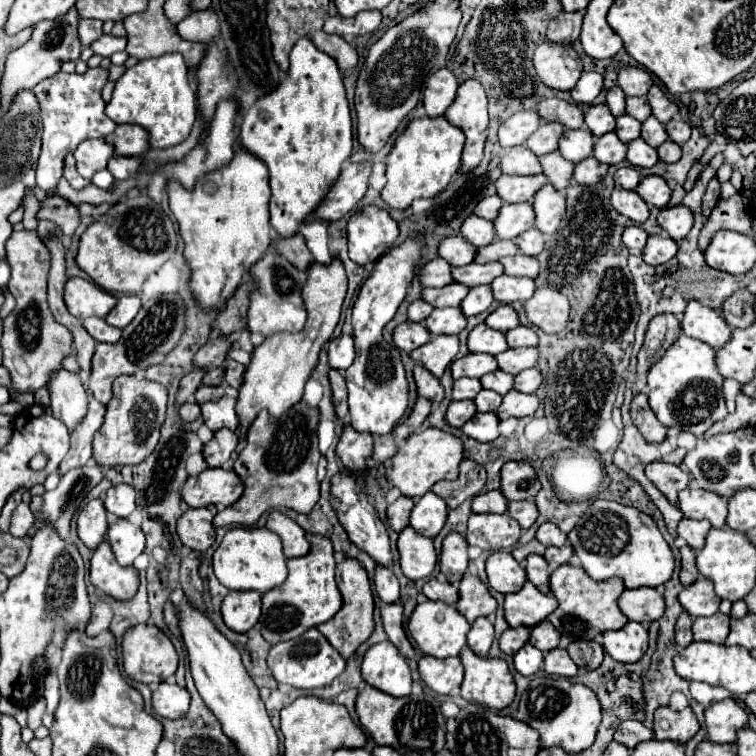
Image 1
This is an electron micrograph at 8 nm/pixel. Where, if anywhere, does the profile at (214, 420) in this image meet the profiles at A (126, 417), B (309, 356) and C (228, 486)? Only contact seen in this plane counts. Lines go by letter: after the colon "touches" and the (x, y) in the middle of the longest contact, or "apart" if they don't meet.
A: apart
B: touches (237, 412)
C: apart

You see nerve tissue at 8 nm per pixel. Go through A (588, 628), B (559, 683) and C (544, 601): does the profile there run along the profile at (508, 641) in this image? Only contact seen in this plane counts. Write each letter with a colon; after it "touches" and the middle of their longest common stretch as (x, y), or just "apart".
A: apart
B: apart
C: touches (520, 625)

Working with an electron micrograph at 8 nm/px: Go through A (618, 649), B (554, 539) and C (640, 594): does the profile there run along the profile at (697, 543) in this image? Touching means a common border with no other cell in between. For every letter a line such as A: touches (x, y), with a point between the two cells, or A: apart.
A: apart
B: apart
C: apart

